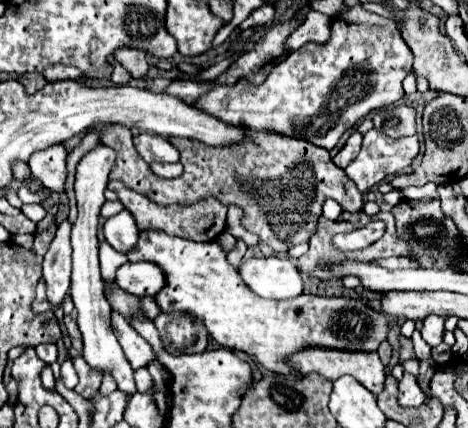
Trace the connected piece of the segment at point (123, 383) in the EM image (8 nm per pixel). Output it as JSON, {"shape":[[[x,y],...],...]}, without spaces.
{"shape":[[[99,142],[93,150],[89,150],[77,164],[77,176],[75,176],[75,198],[77,198],[77,208],[79,216],[73,224],[71,230],[71,244],[73,244],[73,276],[71,276],[71,296],[73,304],[79,312],[79,330],[83,334],[83,358],[85,362],[101,372],[101,374],[111,374],[117,382],[119,390],[125,390],[129,394],[135,394],[135,380],[133,380],[133,368],[127,362],[121,344],[117,342],[113,330],[111,330],[111,306],[103,294],[103,278],[99,274],[99,258],[97,258],[97,226],[99,226],[99,212],[105,202],[105,188],[109,182],[109,172],[115,164],[117,152],[109,148],[107,144]]]}

